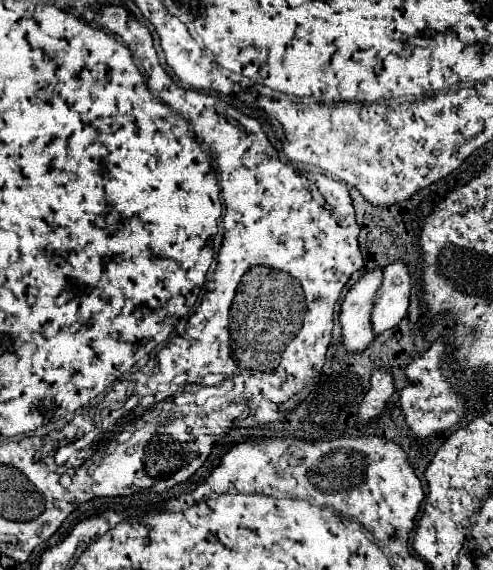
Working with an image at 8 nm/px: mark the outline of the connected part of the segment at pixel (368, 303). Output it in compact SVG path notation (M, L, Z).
M371 270L359 278L359 282L347 292L341 310L339 310L339 322L341 322L341 344L349 354L361 354L369 348L373 342L371 332L371 308L373 308L373 296L377 288L381 286L383 270Z

